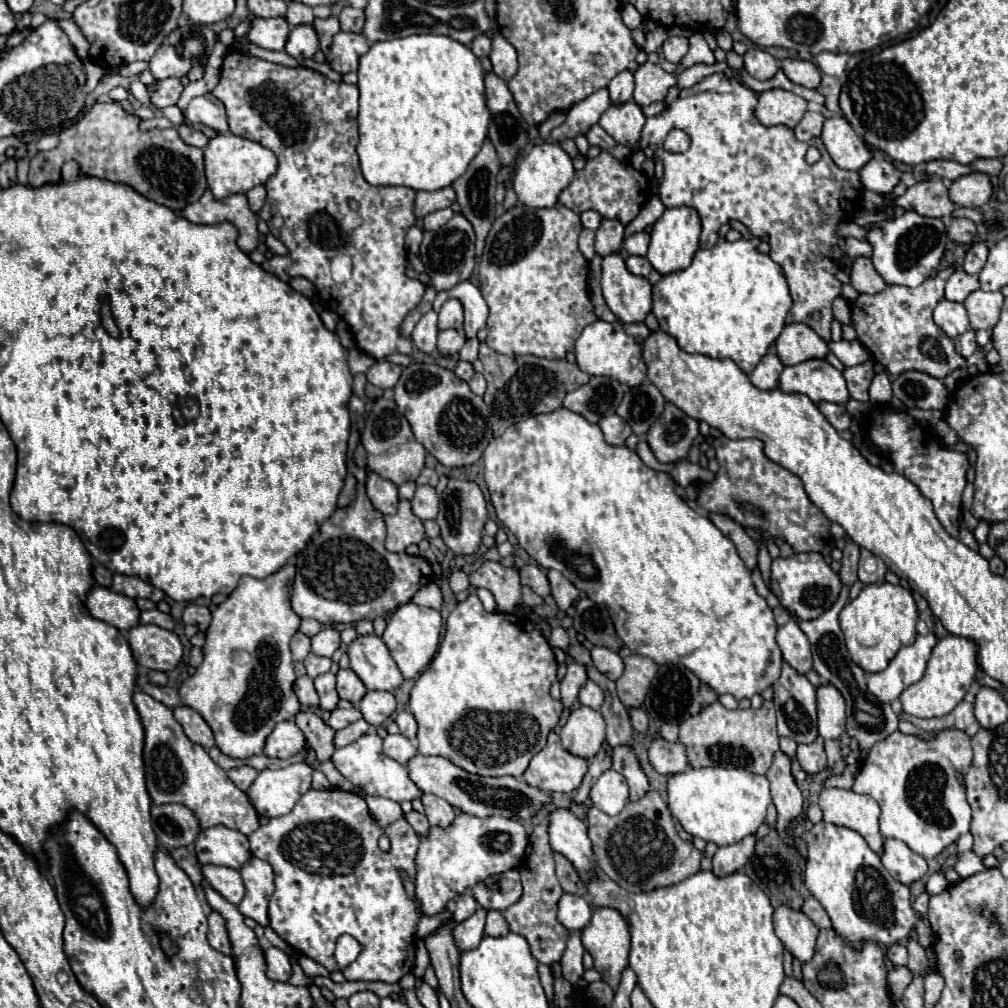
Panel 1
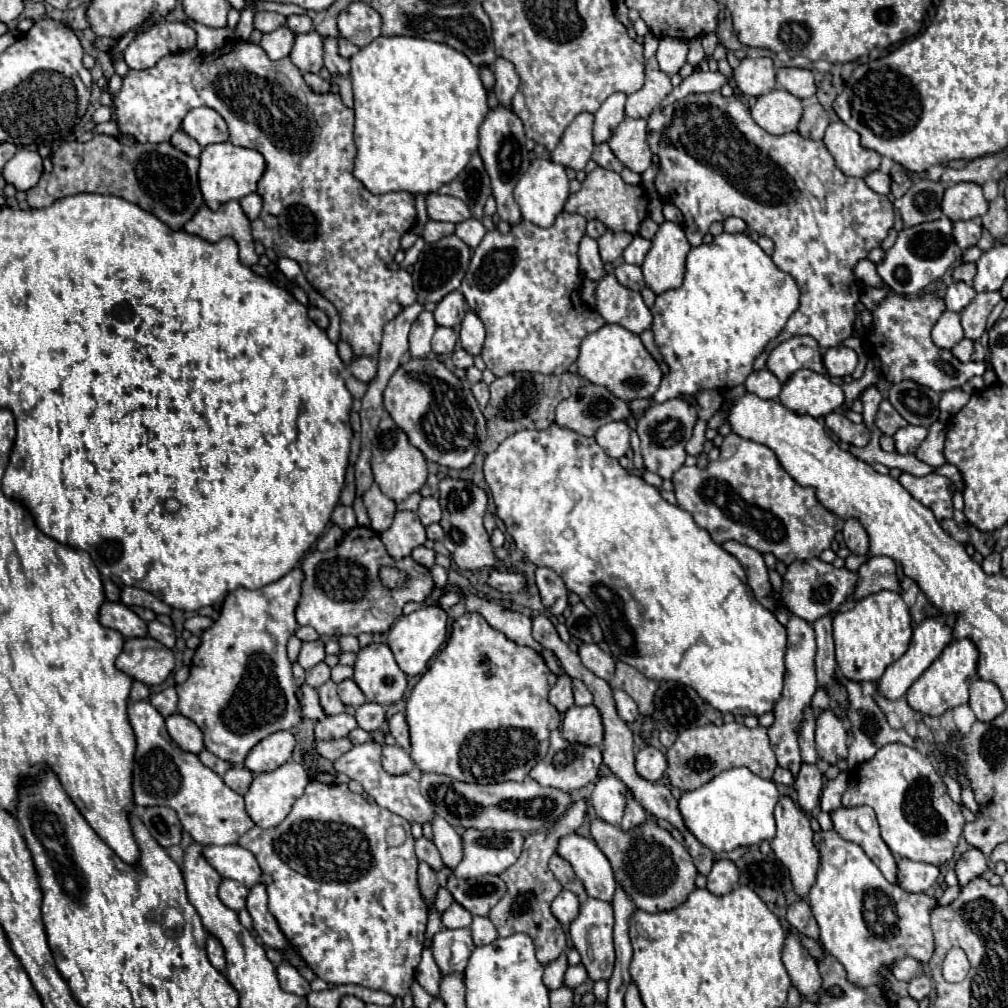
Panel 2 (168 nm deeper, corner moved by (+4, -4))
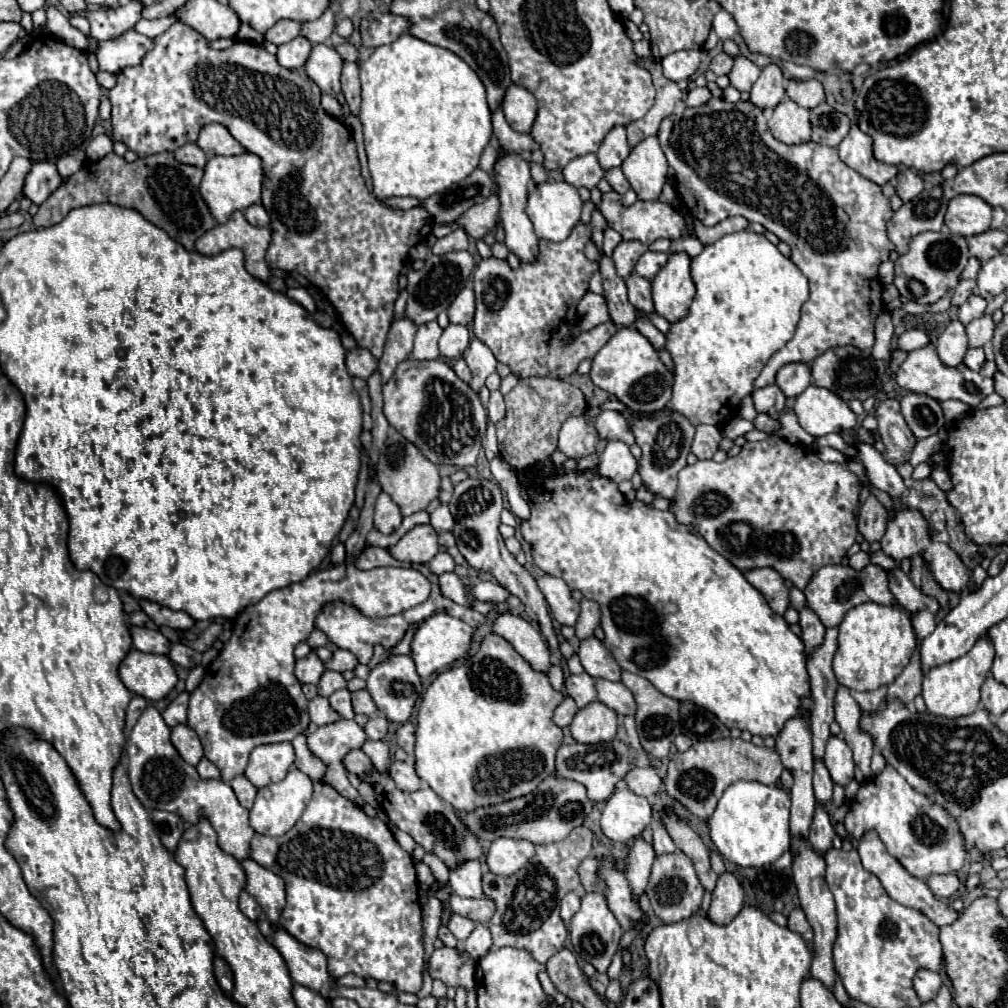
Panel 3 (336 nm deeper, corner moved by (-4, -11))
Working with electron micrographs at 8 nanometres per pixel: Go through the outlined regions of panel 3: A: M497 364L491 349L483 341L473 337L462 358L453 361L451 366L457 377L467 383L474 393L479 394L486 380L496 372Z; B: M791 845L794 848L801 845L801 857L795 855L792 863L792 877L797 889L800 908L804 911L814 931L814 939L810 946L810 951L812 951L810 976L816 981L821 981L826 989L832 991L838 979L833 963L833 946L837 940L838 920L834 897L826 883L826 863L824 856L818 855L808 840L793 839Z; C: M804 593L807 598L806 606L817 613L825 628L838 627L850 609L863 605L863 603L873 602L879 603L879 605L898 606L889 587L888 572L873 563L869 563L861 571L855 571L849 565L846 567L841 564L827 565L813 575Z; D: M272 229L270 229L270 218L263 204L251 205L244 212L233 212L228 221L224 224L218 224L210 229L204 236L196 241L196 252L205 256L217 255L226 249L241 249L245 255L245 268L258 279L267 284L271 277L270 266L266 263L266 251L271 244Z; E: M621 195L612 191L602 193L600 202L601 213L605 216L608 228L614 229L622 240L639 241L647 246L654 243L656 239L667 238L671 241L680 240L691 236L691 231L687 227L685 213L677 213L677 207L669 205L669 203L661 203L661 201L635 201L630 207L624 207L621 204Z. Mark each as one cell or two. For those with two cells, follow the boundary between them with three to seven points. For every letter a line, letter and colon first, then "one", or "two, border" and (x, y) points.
A: two, border (462, 357), (470, 371), (471, 376), (468, 384)
B: one
C: one
D: two, border (244, 212), (244, 216), (253, 225), (269, 226)
E: one

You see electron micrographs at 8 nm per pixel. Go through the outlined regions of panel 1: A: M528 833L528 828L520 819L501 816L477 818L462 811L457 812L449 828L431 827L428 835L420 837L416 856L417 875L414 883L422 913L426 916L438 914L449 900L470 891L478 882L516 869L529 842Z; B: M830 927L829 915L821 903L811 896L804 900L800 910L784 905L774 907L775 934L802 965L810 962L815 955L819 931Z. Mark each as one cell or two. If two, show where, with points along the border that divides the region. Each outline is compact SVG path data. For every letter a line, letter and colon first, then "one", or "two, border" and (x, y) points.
A: one
B: two, border (799, 911), (810, 920), (819, 930)

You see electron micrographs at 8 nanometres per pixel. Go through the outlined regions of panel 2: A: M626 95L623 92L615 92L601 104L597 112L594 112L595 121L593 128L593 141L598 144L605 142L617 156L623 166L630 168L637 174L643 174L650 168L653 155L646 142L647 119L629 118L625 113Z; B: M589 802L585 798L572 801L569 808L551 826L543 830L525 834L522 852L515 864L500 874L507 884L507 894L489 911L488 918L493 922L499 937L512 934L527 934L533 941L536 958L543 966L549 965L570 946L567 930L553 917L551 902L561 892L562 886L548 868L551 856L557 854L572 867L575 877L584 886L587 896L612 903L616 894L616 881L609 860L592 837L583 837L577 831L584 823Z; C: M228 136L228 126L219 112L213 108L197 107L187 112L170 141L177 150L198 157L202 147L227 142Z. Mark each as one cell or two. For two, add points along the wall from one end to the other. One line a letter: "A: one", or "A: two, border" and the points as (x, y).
A: two, border (626, 117), (610, 132), (606, 143)
B: two, border (575, 831), (564, 834), (557, 841), (556, 853)
C: two, border (180, 129), (190, 135), (201, 147)

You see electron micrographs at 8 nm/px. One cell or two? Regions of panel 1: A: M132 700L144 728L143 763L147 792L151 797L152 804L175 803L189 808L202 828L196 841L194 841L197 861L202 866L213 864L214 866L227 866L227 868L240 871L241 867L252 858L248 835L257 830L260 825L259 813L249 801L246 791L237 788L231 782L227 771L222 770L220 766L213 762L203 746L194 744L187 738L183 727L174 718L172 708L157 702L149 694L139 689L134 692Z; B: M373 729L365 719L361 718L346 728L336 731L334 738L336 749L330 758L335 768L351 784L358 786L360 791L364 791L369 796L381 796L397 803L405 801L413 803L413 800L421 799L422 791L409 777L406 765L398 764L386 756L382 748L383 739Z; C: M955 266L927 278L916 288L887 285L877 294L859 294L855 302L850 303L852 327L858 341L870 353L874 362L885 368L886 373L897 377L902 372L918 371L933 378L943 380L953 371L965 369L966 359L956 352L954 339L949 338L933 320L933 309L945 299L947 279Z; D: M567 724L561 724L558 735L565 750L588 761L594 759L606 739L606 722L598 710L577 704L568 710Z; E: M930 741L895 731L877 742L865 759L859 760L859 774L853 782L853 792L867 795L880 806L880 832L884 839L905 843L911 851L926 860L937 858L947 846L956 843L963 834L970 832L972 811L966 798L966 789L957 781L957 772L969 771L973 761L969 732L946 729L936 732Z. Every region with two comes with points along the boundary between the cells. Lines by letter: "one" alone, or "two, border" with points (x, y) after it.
A: two, border (202, 829), (212, 825), (224, 825), (237, 829), (247, 836)
B: two, border (372, 730), (348, 744), (336, 748)
C: one
D: one
E: one

